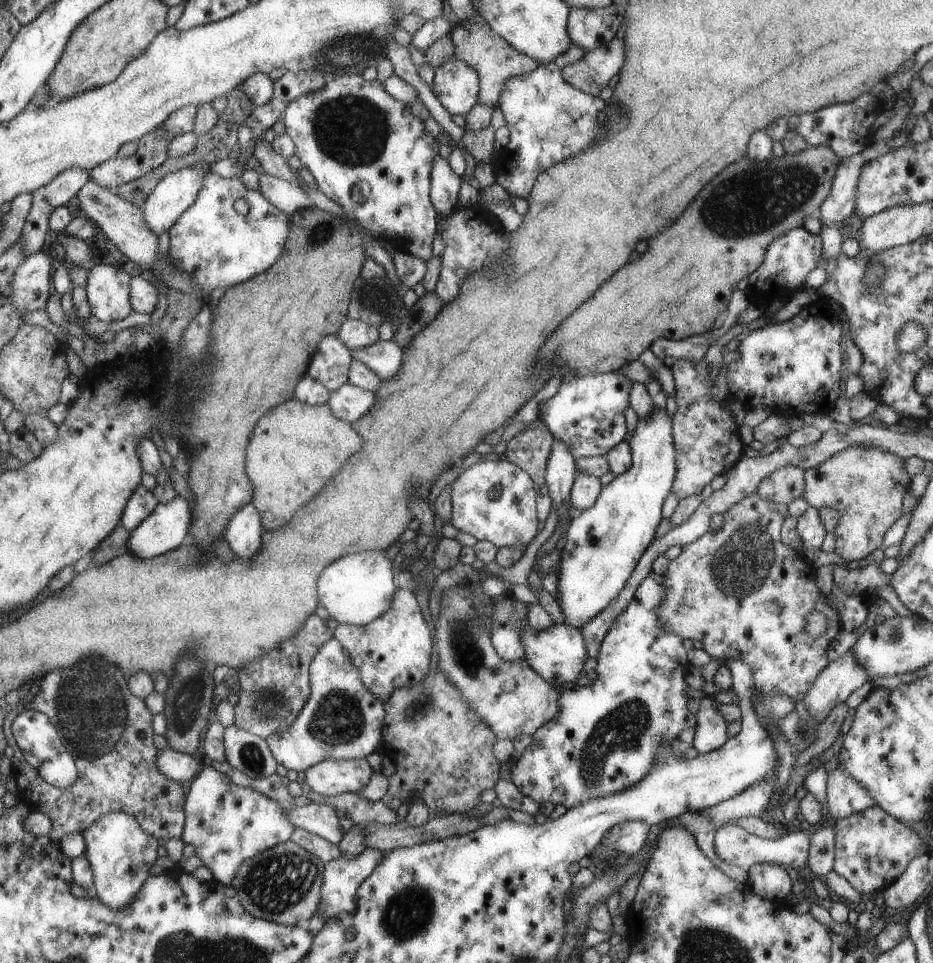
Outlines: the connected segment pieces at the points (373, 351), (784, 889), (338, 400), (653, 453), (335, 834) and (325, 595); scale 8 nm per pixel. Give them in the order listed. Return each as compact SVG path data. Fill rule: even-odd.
M375 340L363 348L353 348L350 354L353 360L359 360L373 370L380 380L387 380L401 366L401 348L391 340Z
M756 863L748 870L747 882L764 900L780 900L790 893L792 881L780 866Z
M346 383L338 391L330 393L326 405L337 420L354 423L373 406L374 401L373 391L365 391Z
M654 410L651 416L637 420L628 444L631 464L602 487L595 502L570 521L561 548L561 566L557 574L556 602L563 612L563 622L582 629L594 619L626 585L635 564L650 547L651 538L661 516L661 504L671 490L675 476L675 454L671 440L671 418L665 410Z
M279 802L279 806L297 830L302 829L335 845L343 836L339 829L337 810L329 804L313 802L299 807L294 806L293 802Z
M365 550L347 554L323 568L318 578L318 600L331 619L339 624L363 626L387 612L394 599L391 562L383 550Z

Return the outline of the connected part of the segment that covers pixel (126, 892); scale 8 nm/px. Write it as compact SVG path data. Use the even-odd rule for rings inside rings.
M127 812L105 814L87 828L84 833L87 840L85 855L89 858L95 874L97 898L113 910L123 910L133 904L151 878L149 870L159 858L157 836L147 832L137 818Z

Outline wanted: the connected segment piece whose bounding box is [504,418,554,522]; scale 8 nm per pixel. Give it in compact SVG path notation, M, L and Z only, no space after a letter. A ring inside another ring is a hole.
M537 418L507 442L504 452L508 462L527 472L531 478L536 491L536 518L541 522L546 520L552 508L544 473L553 440L547 426Z

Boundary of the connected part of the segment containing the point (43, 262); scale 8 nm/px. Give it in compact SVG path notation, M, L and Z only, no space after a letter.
M41 250L31 254L17 270L11 282L11 294L6 302L19 312L43 310L50 300L53 264Z

